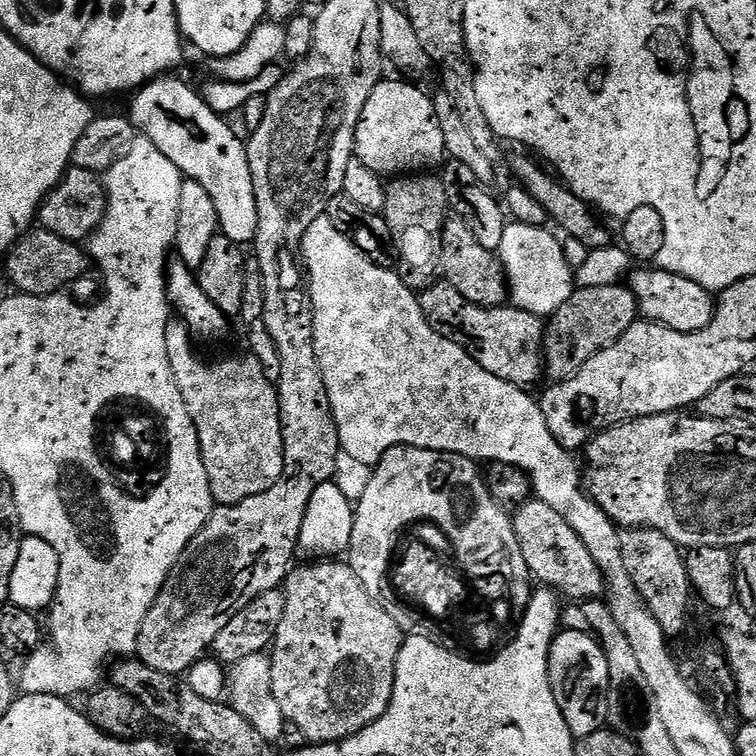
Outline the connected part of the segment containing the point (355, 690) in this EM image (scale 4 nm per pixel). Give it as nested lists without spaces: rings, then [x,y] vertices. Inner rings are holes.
[[[304,562],[304,565],[293,567],[289,571],[287,580],[282,585],[282,591],[285,596],[285,610],[282,613],[282,620],[278,623],[277,634],[271,642],[270,655],[272,654],[272,669],[270,675],[272,678],[272,689],[274,698],[278,698],[278,706],[282,706],[282,714],[285,720],[295,722],[308,742],[313,744],[333,744],[339,740],[350,738],[358,734],[366,726],[370,726],[390,706],[390,698],[394,694],[394,674],[398,666],[398,654],[402,650],[406,634],[386,614],[384,607],[374,598],[370,598],[366,585],[357,578],[352,569],[352,565],[347,562]]]

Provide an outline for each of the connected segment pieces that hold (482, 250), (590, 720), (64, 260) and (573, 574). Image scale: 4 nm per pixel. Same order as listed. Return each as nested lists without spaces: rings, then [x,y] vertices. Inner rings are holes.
[[[455,214],[449,215],[448,219],[444,222],[438,264],[439,267],[444,267],[443,279],[450,286],[454,286],[454,290],[458,290],[458,294],[462,294],[462,298],[466,298],[483,308],[498,308],[509,303],[510,285],[508,275],[504,272],[504,263],[493,252],[486,250],[486,246],[482,246],[482,242],[478,242],[478,238],[474,238],[474,230],[468,228],[468,224],[461,216]]]
[[[557,631],[552,640],[548,655],[548,677],[554,690],[554,698],[558,702],[558,710],[562,710],[562,718],[566,718],[566,726],[574,737],[579,738],[594,734],[605,723],[608,656],[603,644],[587,631],[564,631]]]
[[[37,227],[21,236],[6,257],[8,276],[17,293],[26,296],[54,296],[65,291],[71,280],[76,280],[90,268],[90,257],[79,243]]]
[[[530,498],[515,509],[512,525],[518,538],[518,556],[523,567],[531,570],[533,577],[539,583],[540,580],[544,583],[541,585],[545,589],[564,598],[569,596],[577,602],[594,600],[605,595],[604,575],[598,562],[590,558],[590,550],[586,550],[582,538],[578,538],[578,534],[570,530],[570,526],[564,521],[562,514],[558,514],[558,510],[550,510],[546,502]]]

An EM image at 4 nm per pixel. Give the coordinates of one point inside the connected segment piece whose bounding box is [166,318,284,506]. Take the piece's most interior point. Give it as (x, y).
(235, 406)

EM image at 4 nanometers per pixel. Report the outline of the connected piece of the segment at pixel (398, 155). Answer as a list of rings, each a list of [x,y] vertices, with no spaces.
[[[404,78],[398,80],[381,79],[378,86],[366,98],[366,106],[362,110],[362,118],[356,131],[355,159],[361,160],[370,170],[374,170],[382,178],[396,178],[401,174],[420,174],[432,167],[443,165],[446,160],[444,143],[442,142],[442,126],[438,126],[436,106],[431,95],[427,96],[415,83]]]

